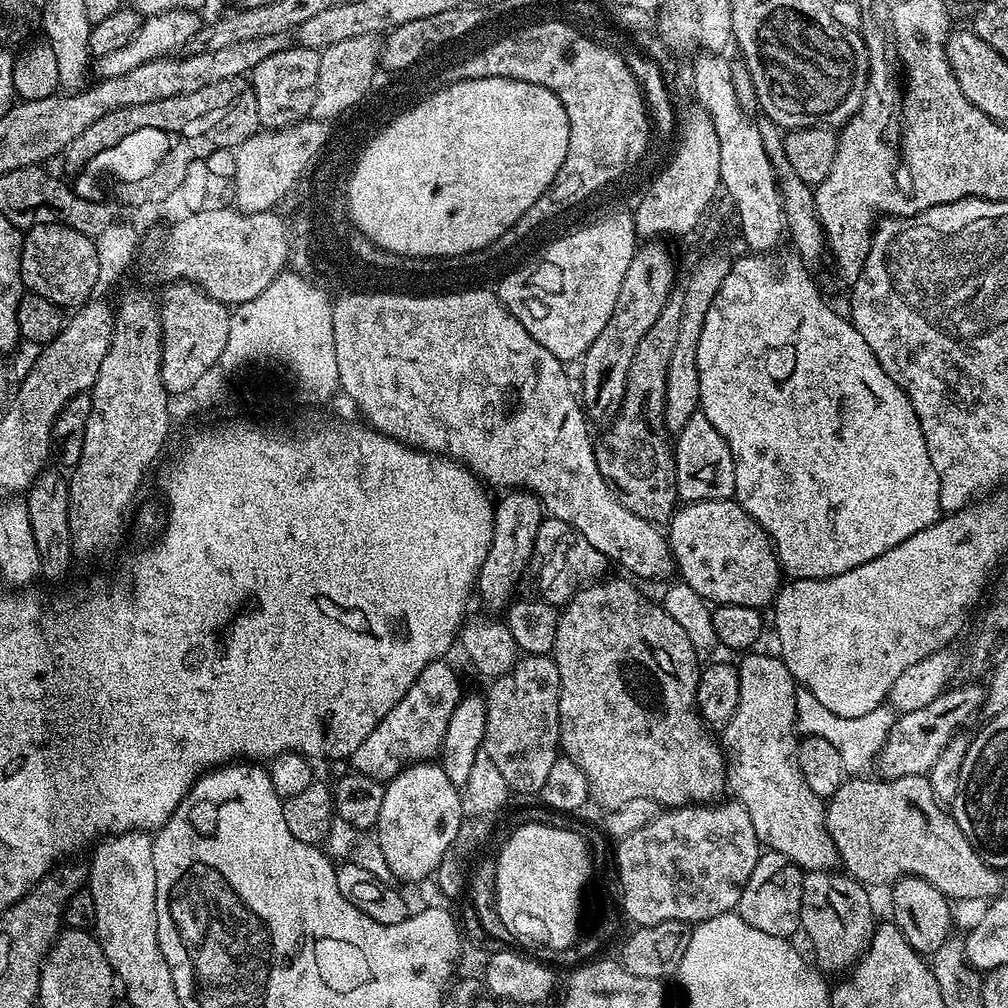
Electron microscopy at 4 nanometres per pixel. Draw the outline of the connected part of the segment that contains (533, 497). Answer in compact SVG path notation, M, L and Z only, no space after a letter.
M508 490L494 504L492 514L492 545L476 576L475 587L488 600L513 599L512 591L524 572L524 567L534 560L538 548L540 527L546 523L544 504L534 492L527 490Z

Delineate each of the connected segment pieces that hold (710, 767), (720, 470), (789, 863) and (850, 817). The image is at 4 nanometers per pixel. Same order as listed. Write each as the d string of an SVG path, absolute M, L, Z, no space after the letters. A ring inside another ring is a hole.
M604 580L592 582L589 588L581 587L576 595L563 605L558 622L556 645L551 655L556 661L558 678L560 679L560 746L563 755L570 757L586 774L588 790L593 801L604 804L605 809L622 806L622 802L630 802L630 798L650 798L665 809L680 808L693 802L712 802L716 795L726 788L726 761L721 745L712 741L713 733L709 731L696 707L696 687L700 677L700 668L696 664L698 651L686 636L685 630L670 618L663 605L650 597L643 596L628 580Z
M697 410L682 426L682 430L674 436L674 455L676 457L676 494L681 501L695 502L698 500L730 500L736 494L736 463L732 457L730 446L718 430L714 430L714 422L706 418L703 410Z
M765 851L754 866L754 874L750 874L742 890L742 898L738 905L739 916L754 930L762 930L762 934L795 937L795 932L801 931L800 907L803 881L804 872L793 860L786 858L786 854Z
M927 775L864 779L868 778L845 779L824 813L843 871L853 880L865 886L888 886L902 876L917 876L952 902L991 902L1005 895L1005 873L976 853L956 819L934 798Z

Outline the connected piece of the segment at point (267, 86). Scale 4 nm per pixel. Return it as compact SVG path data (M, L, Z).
M289 46L262 58L250 73L254 98L258 102L258 118L265 129L291 128L312 116L313 97L310 93L318 82L320 52L315 48Z

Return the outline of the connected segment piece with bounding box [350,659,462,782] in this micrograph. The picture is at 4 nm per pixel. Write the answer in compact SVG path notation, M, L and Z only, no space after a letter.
M443 659L428 664L422 674L406 690L402 702L374 726L372 733L354 750L350 764L357 772L372 776L381 782L387 782L398 775L402 769L413 762L424 762L439 753L444 743L446 726L450 726L450 714L454 714L454 706L462 695L460 680L450 665Z

